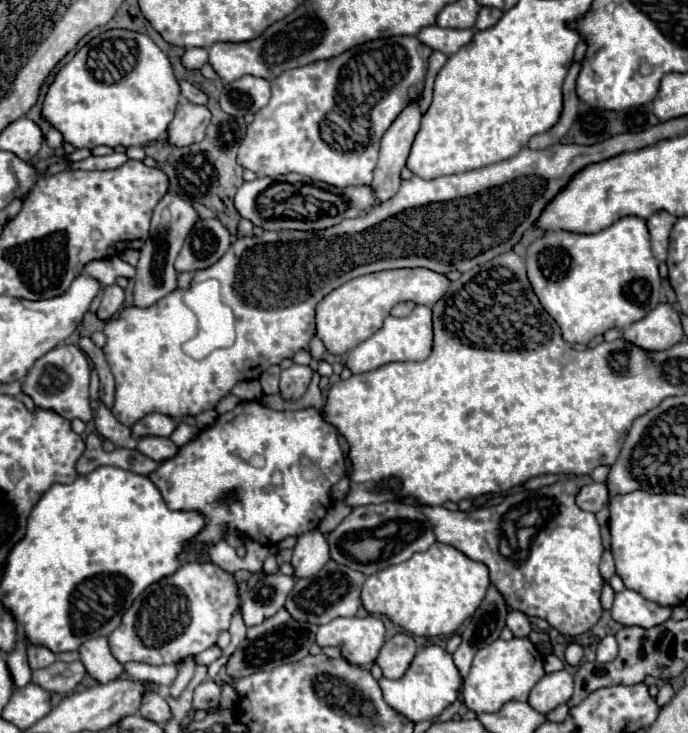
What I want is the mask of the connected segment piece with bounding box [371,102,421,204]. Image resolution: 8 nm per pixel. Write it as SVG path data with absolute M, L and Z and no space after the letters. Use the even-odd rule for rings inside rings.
M411 102L385 132L379 148L379 162L371 182L377 204L397 194L401 184L401 170L407 162L413 138L419 132L419 124L421 124L419 102Z

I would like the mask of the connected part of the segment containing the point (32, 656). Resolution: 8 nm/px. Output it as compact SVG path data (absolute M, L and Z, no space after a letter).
M35 644L27 646L27 656L29 656L31 670L45 668L45 666L49 666L49 664L53 664L57 660L57 656L51 654L51 650L47 650L45 646L35 646Z

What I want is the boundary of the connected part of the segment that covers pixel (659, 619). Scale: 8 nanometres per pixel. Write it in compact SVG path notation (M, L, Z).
M623 590L615 594L611 616L623 626L653 628L671 618L671 608L663 608L655 602L649 602L635 590Z

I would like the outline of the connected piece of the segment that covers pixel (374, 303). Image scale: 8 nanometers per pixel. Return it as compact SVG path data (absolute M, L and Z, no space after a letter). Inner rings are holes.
M399 268L399 270L383 270L365 274L345 282L343 286L329 292L317 306L317 336L323 340L325 348L331 354L345 354L355 348L359 342L367 340L371 334L383 326L385 316L389 316L391 308L399 302L411 300L423 306L435 306L439 298L447 292L449 278L445 274L435 274L427 268Z

